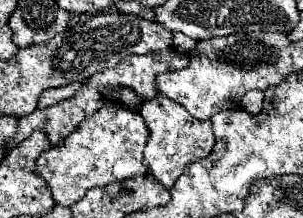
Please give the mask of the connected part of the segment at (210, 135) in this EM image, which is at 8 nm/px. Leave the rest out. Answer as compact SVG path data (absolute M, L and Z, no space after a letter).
M158 96L158 98L152 98L150 102L144 102L140 108L140 114L146 118L146 124L150 128L150 136L144 148L144 158L150 166L152 176L166 188L174 186L174 182L190 162L196 162L208 156L214 147L215 136L211 120L196 120L182 106L178 106L178 102L170 98Z

